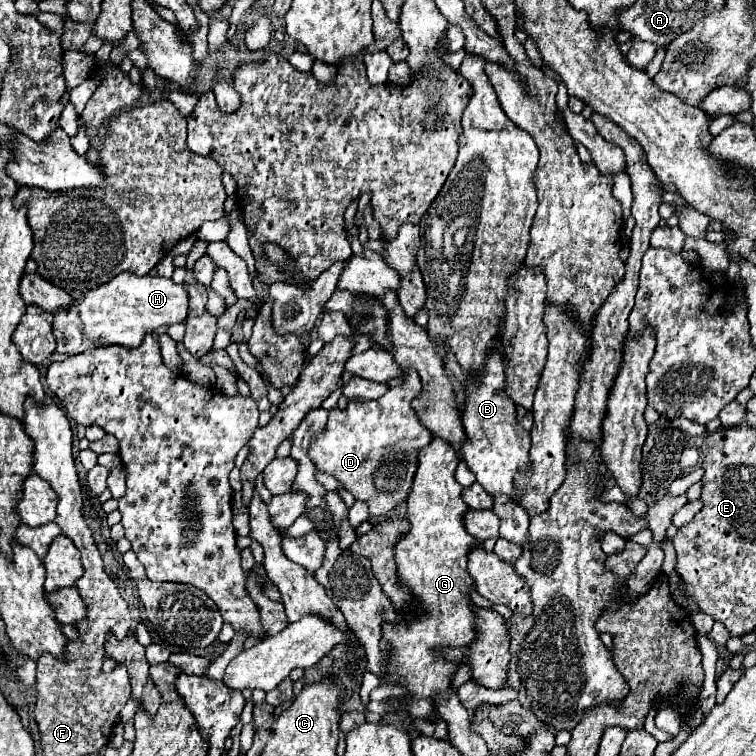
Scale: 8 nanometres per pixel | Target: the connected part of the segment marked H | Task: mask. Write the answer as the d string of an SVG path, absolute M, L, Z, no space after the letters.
M122 272L108 284L88 290L84 298L78 298L72 306L60 310L52 322L56 336L56 352L78 354L94 346L120 344L134 348L146 332L154 332L160 326L184 324L188 320L188 292L186 284L176 284L162 276L134 276Z

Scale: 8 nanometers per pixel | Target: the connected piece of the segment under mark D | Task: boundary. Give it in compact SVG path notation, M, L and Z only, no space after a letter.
M410 368L406 374L408 376L402 380L400 386L392 386L378 400L366 400L366 402L350 400L344 410L338 410L338 408L330 410L326 432L322 436L318 436L310 446L310 458L316 464L316 468L326 474L332 474L340 484L344 484L344 488L348 492L354 494L354 498L368 502L372 518L384 516L394 506L398 506L400 502L406 500L408 490L412 486L416 466L418 466L418 450L424 448L432 438L430 430L420 424L416 412L410 406L412 398L416 398L422 392L420 376L414 368Z

